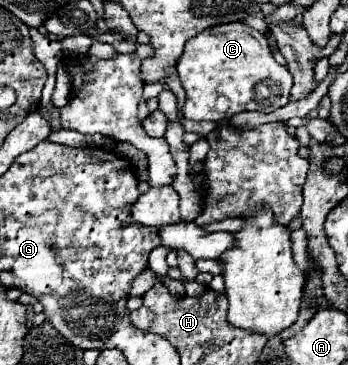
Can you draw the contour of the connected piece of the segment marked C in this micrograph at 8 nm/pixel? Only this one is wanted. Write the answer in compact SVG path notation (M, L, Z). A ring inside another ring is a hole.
M228 23L218 25L212 29L202 31L200 35L192 37L184 53L176 65L182 87L186 91L186 103L182 107L182 115L192 121L222 121L230 119L236 113L242 111L260 111L260 113L272 113L288 103L288 95L292 89L292 75L284 65L278 65L276 59L270 53L268 41L264 35L248 31L242 23ZM218 99L224 99L224 109L218 107Z

